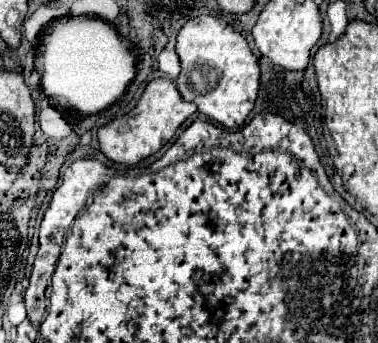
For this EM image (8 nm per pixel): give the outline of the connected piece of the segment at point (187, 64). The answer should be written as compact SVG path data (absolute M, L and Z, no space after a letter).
M198 16L198 18L188 20L178 32L176 54L182 62L182 72L176 82L182 98L188 102L194 102L198 110L206 114L208 118L212 118L214 122L226 128L240 128L246 122L250 110L254 108L254 102L258 98L258 86L260 86L260 66L246 38L240 32L234 32L228 24L220 22L214 16Z

